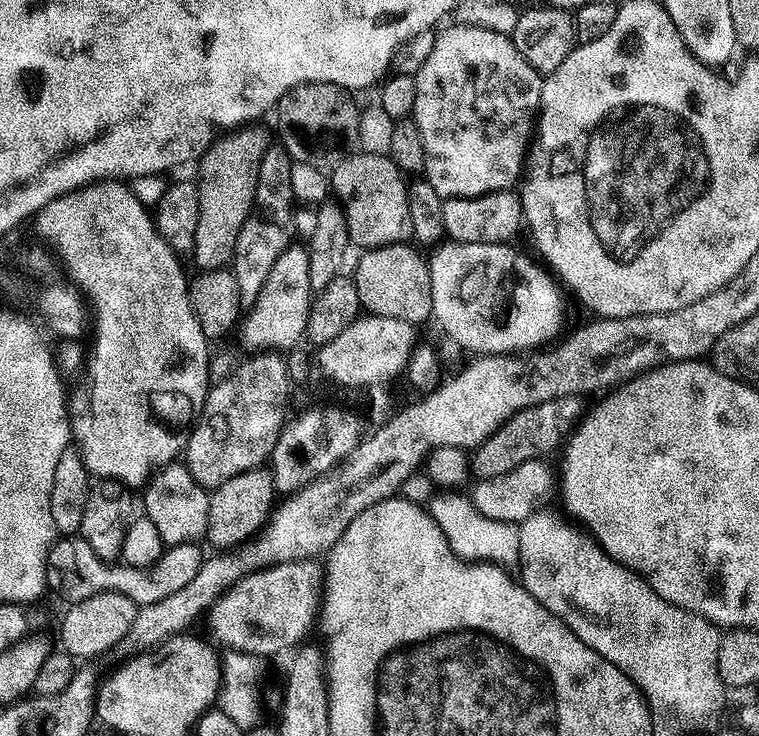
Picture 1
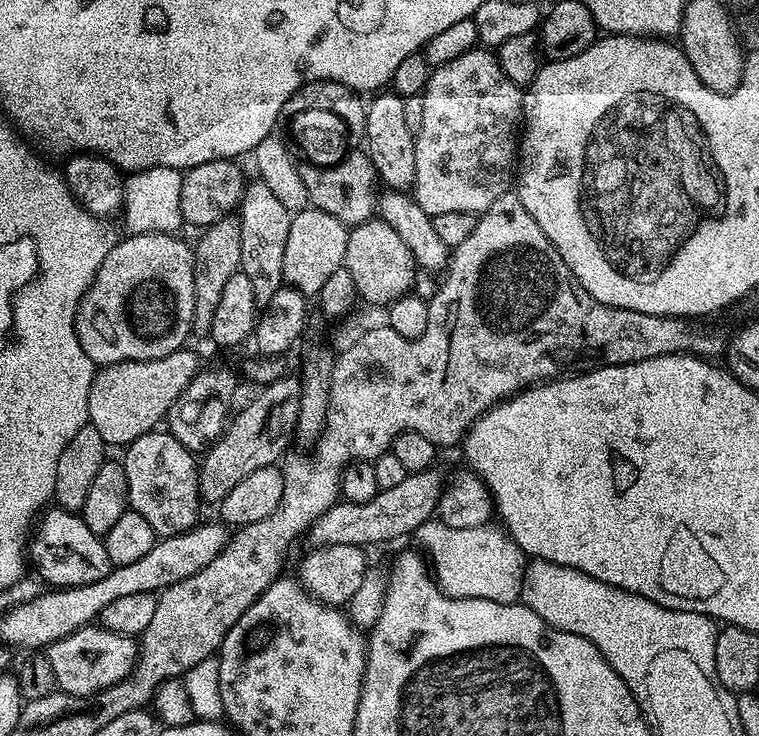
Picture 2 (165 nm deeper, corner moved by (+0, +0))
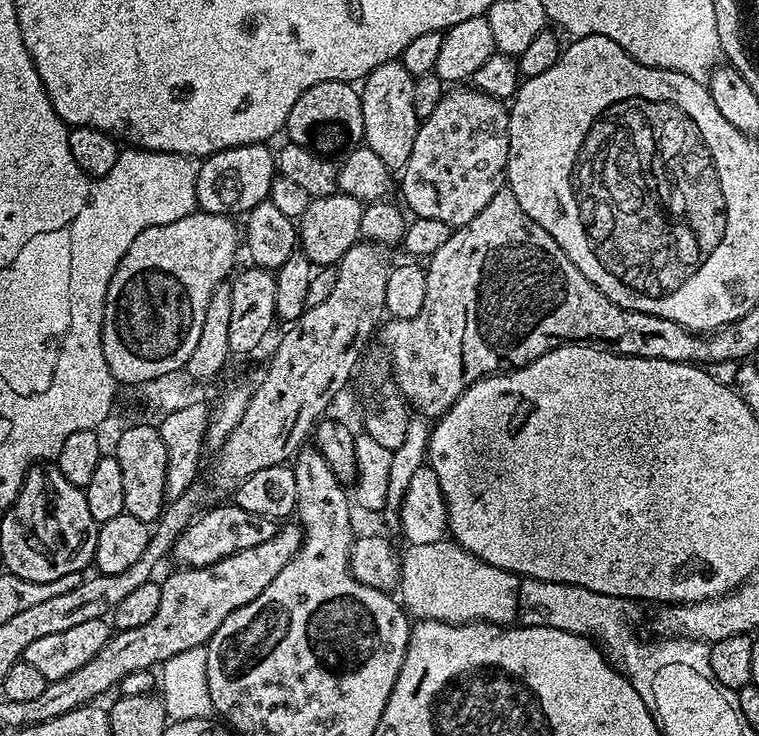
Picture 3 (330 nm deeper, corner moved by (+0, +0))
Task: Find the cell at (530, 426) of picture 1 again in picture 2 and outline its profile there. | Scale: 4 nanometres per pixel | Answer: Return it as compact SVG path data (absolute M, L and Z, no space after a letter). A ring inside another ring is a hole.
M433 466L421 472L410 472L406 478L402 478L402 482L398 482L398 486L379 489L372 501L362 505L337 502L333 508L326 510L326 514L320 516L309 529L308 536L313 540L311 543L317 548L324 548L328 544L330 546L339 544L369 546L368 544L384 544L387 540L398 539L399 536L411 537L423 523L437 515L440 499L444 496L446 489L446 479L444 480L443 474L438 469L439 467Z

